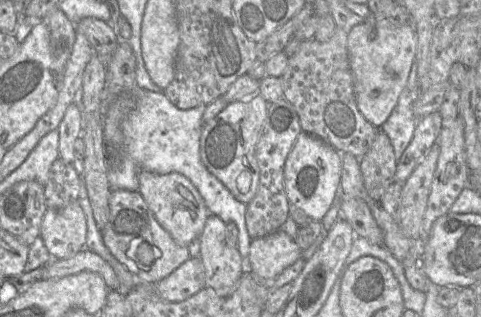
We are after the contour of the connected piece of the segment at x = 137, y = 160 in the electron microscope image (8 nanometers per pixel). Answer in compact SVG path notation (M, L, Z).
M134 87L132 90L123 90L113 94L110 97L110 100L122 92L126 93L132 99L133 104L125 113L125 118L122 122L123 146L118 154L115 151L113 156L111 156L111 159L109 158L108 181L110 185L110 192L114 189L138 191L138 174L141 171L149 171L156 174L176 172L184 175L198 190L210 214L218 216L225 223L234 222L236 224L238 229L237 247L242 256L243 272L251 272L248 254L252 239L246 227L245 214L247 205L238 201L228 188L205 167L200 158L200 138L204 126L202 116L206 105L199 105L185 110L179 109L167 98L164 93L154 92L139 87Z

